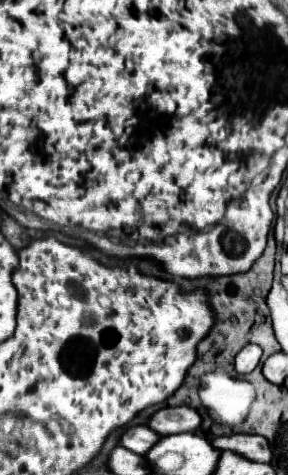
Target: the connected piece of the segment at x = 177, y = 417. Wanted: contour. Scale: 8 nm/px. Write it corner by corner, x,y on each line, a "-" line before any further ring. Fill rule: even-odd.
190,406
162,408
152,416
148,426
162,436
180,434
180,432
196,432
202,426
202,416
198,414
198,410

